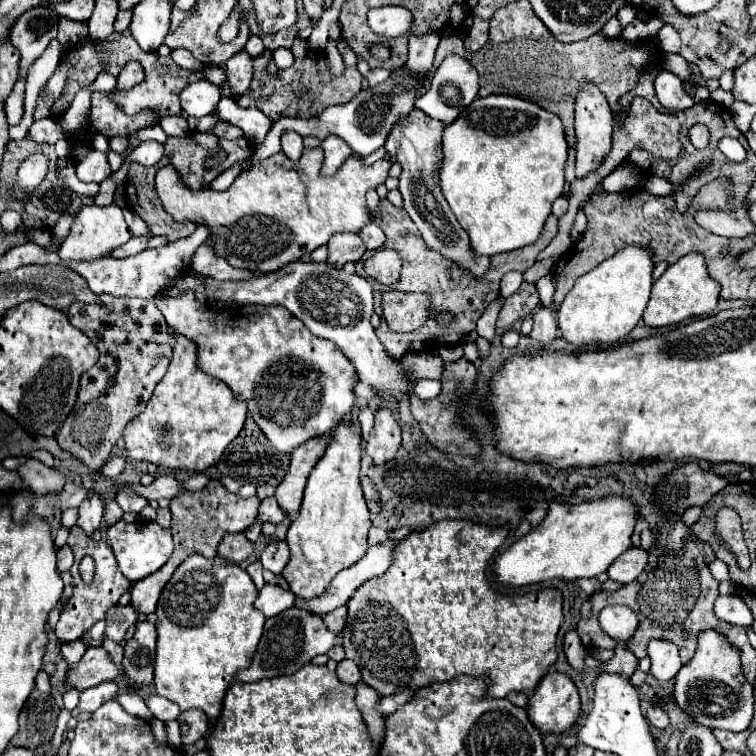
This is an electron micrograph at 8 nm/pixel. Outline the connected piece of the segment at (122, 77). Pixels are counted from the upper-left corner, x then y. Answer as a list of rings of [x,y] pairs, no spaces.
[[[129,62],[121,70],[121,74],[117,76],[117,90],[129,90],[129,88],[139,84],[143,78],[145,78],[145,74],[143,74],[141,64],[139,62]]]

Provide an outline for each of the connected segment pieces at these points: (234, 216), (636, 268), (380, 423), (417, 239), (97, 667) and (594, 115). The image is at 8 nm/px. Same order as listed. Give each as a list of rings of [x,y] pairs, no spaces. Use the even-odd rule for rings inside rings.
[[[319,146],[305,148],[297,162],[281,152],[259,162],[253,170],[241,172],[223,192],[209,188],[193,192],[181,186],[177,170],[165,166],[157,172],[155,190],[175,220],[207,224],[211,234],[215,234],[215,240],[209,240],[211,246],[219,256],[227,258],[231,266],[267,274],[299,258],[309,258],[309,254],[327,244],[333,234],[359,232],[371,222],[365,194],[387,180],[391,162],[385,158],[367,166],[361,162],[361,156],[351,154],[335,174],[321,176],[323,158]]]
[[[627,246],[613,258],[601,262],[601,266],[593,268],[589,274],[583,274],[557,310],[561,338],[573,346],[619,344],[643,316],[653,284],[651,272],[653,258],[649,258],[641,248]]]
[[[381,408],[375,414],[375,426],[371,430],[365,452],[373,458],[375,464],[385,464],[395,458],[401,446],[401,428],[393,418],[389,408]]]
[[[381,200],[379,210],[381,210],[381,220],[377,220],[377,224],[381,226],[381,230],[387,236],[387,242],[385,242],[383,248],[393,248],[393,250],[397,250],[401,254],[401,258],[403,258],[403,270],[401,270],[401,280],[397,284],[393,284],[393,286],[381,286],[381,284],[373,282],[373,290],[375,290],[375,314],[379,314],[381,320],[383,320],[381,296],[383,296],[383,292],[389,292],[389,290],[427,292],[431,296],[433,310],[435,310],[427,326],[423,326],[419,330],[413,330],[413,332],[407,332],[407,334],[391,332],[389,326],[387,326],[387,322],[385,320],[381,322],[381,326],[375,330],[377,332],[377,338],[385,346],[385,350],[393,358],[397,358],[397,360],[403,354],[407,354],[407,352],[437,350],[437,348],[447,346],[447,344],[457,344],[463,336],[467,336],[469,332],[473,332],[479,316],[485,312],[485,308],[489,306],[489,302],[493,302],[499,296],[499,280],[503,278],[503,266],[505,266],[505,272],[511,272],[511,270],[525,272],[527,268],[531,268],[535,264],[537,254],[541,250],[545,250],[545,246],[557,234],[557,216],[551,214],[547,218],[545,228],[543,228],[543,232],[541,232],[541,236],[539,236],[537,242],[533,242],[529,246],[523,246],[521,250],[513,250],[513,252],[505,252],[505,254],[493,256],[491,258],[491,270],[483,278],[473,278],[473,274],[467,274],[467,278],[465,278],[465,270],[461,266],[453,264],[449,258],[445,258],[439,252],[435,252],[435,250],[431,250],[431,248],[425,246],[425,242],[423,242],[417,226],[413,224],[413,220],[409,218],[409,214],[405,210],[395,208],[389,200]],[[437,312],[449,312],[449,314],[453,314],[453,320],[449,324],[441,326],[437,322]]]
[[[87,648],[85,656],[79,660],[77,668],[67,674],[69,688],[91,688],[105,680],[115,680],[119,674],[123,674],[121,666],[115,666],[109,658],[105,648]]]
[[[587,84],[577,96],[575,102],[575,132],[577,132],[577,178],[583,178],[585,174],[593,172],[605,158],[605,154],[611,150],[611,132],[613,132],[613,114],[609,110],[609,104],[605,102],[605,96],[595,90],[595,86]]]

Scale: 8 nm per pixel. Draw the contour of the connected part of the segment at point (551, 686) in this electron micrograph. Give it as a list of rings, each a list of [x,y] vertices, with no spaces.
[[[545,674],[529,698],[527,712],[543,734],[567,732],[581,716],[581,698],[577,686],[567,674]]]

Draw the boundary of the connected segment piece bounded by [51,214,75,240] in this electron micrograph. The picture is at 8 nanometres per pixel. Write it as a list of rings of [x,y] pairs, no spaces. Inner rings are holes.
[[[65,214],[65,216],[61,216],[61,220],[57,222],[57,226],[53,226],[53,230],[51,230],[53,236],[55,236],[57,240],[65,238],[65,236],[69,234],[69,228],[71,228],[73,220],[75,220],[75,214]]]

